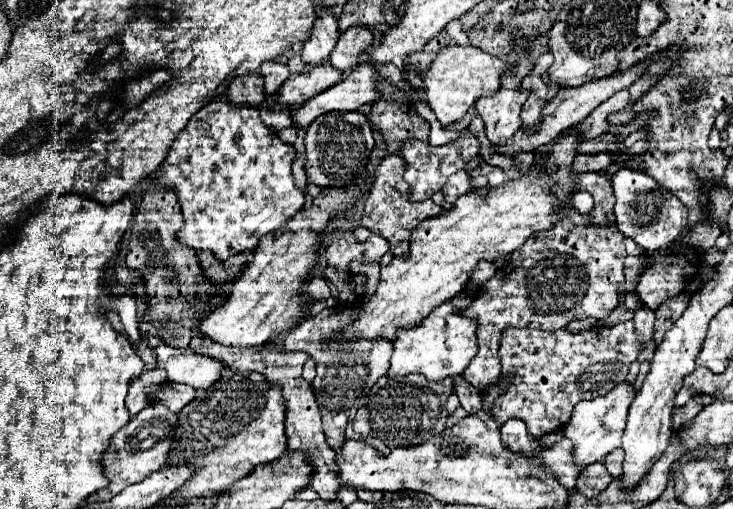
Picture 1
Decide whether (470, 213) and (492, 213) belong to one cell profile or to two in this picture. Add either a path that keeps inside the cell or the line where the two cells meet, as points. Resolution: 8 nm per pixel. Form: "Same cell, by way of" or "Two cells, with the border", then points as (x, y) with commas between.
Same cell, by way of (481, 214)

